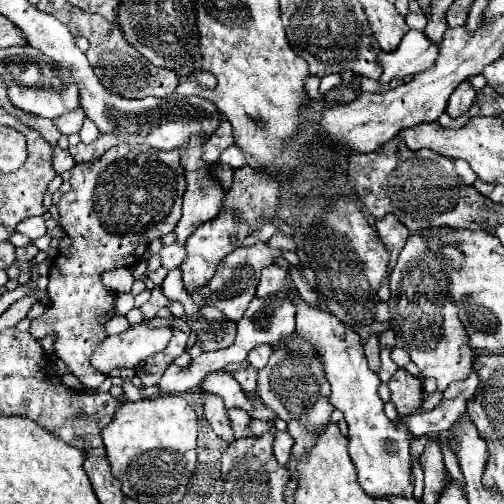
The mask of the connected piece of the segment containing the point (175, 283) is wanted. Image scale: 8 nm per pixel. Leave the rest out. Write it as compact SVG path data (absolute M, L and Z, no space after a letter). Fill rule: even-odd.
M180 266L168 272L168 276L166 276L164 284L162 284L162 290L166 292L166 296L168 296L170 300L178 300L178 302L182 302L188 314L194 314L194 312L198 310L198 306L192 304L192 300L188 298L186 290L184 290L184 282L182 282L182 270L180 270Z

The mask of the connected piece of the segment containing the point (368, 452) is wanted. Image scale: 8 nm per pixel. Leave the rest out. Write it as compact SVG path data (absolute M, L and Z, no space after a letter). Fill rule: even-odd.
M302 300L298 302L296 332L304 336L322 356L326 378L332 386L330 402L334 408L344 412L348 422L348 440L350 440L350 458L358 472L358 482L368 496L390 498L404 496L414 498L414 480L410 468L410 436L394 422L390 422L382 410L384 402L378 398L380 378L368 368L360 336L346 326L342 320L324 312L320 308L310 308Z

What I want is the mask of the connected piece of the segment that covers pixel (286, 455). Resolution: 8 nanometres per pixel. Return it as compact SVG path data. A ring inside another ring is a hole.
M276 432L276 440L274 440L274 456L278 460L278 464L286 466L292 458L292 446L294 446L294 438L288 432Z

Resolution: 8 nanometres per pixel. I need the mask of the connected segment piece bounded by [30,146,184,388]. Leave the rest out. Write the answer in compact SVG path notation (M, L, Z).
M116 146L116 148L110 148L110 150L106 150L106 154L104 154L102 158L98 158L98 160L94 160L94 162L76 164L76 166L70 170L70 174L72 174L72 178L70 178L72 188L70 188L70 192L64 194L64 196L60 198L60 202L56 204L56 206L58 206L58 212L60 212L60 224L62 224L62 228L66 230L66 234L68 234L68 238L72 240L72 244L70 244L70 248L68 248L62 256L56 256L56 258L52 260L50 274L48 274L48 278L50 278L50 284L48 284L50 308L46 308L46 312L44 312L40 318L32 320L30 334L32 334L36 340L42 340L42 338L48 336L48 334L56 336L56 342L54 342L56 356L58 356L60 360L64 360L64 362L68 364L68 368L72 370L72 374L74 374L84 386L88 386L88 388L100 386L100 384L104 382L104 378L106 378L102 372L98 372L98 370L90 364L90 358L92 358L94 350L98 348L98 344L102 344L102 340L108 336L108 334L106 334L106 322L116 316L116 298L114 298L114 292L104 286L104 282L102 282L102 272L114 270L114 268L132 268L132 266L136 266L136 260L140 260L140 258L144 256L144 252L148 250L150 242L156 240L156 238L160 238L158 232L150 232L152 228L156 228L156 226L162 224L162 226L164 226L164 234L168 234L168 232L174 230L174 224L178 222L180 212L182 212L182 186L184 186L184 170L182 170L178 158L180 158L178 150L170 150L170 152L168 152L168 150L146 148L146 146L136 146L136 148L132 148L132 146Z

